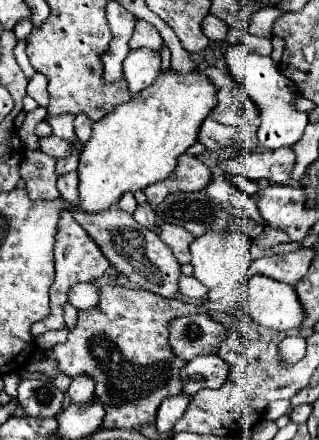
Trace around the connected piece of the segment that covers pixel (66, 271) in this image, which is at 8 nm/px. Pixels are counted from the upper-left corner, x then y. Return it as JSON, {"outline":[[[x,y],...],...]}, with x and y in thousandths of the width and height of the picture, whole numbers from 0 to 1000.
{"outline":[[[197,484],[191,502],[185,502],[185,530],[179,530],[179,548],[172,548],[172,643],[154,657],[160,670],[160,716],[135,730],[103,734],[97,757],[110,766],[147,757],[147,752],[172,752],[172,748],[197,748],[204,730],[197,730],[197,693],[216,689],[216,661],[241,648],[241,643],[292,643],[304,634],[317,634],[335,611],[348,607],[348,598],[329,589],[329,580],[317,575],[317,566],[292,552],[292,543],[279,543],[279,534],[260,525],[260,516],[216,489]]]}

